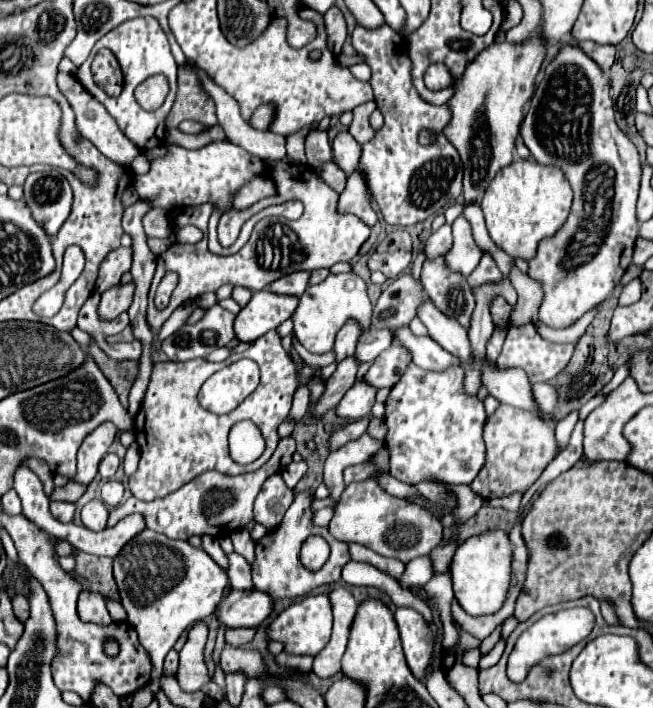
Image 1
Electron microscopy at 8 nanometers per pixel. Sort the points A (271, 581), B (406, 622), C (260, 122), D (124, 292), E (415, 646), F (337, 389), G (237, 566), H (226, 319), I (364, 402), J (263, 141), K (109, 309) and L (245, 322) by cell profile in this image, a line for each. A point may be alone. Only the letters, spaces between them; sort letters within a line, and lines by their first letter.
A
B E
C
D K
F
G
H
I
J
L

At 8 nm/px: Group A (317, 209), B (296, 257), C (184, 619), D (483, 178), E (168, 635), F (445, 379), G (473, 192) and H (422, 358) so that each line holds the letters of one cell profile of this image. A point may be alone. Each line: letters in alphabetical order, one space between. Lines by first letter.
A B
C E
D G
F
H

